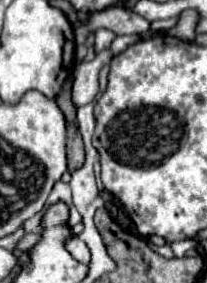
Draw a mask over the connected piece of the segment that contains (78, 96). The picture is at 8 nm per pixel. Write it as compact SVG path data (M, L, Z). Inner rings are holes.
M103 50L103 52L97 52L97 56L93 60L89 60L89 62L83 60L77 64L75 80L73 80L73 102L75 102L75 106L83 106L97 96L97 92L99 92L97 74L99 74L101 66L107 64L111 58L113 58L111 50Z

